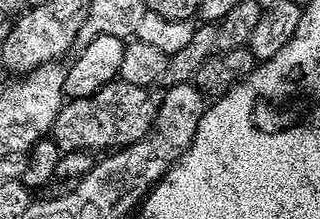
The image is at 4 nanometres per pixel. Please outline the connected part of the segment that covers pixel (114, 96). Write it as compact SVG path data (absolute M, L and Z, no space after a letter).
M120 79L110 81L105 87L93 91L93 95L72 97L64 100L59 108L51 132L50 140L57 143L63 153L82 153L84 151L111 151L137 143L154 122L156 102L146 88L134 86Z

